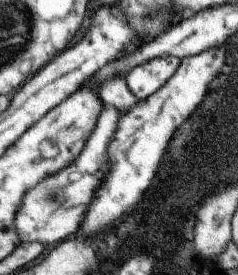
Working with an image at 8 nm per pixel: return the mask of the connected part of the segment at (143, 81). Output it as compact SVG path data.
M171 55L139 63L125 75L129 92L135 100L142 101L171 78L179 63L180 59Z

